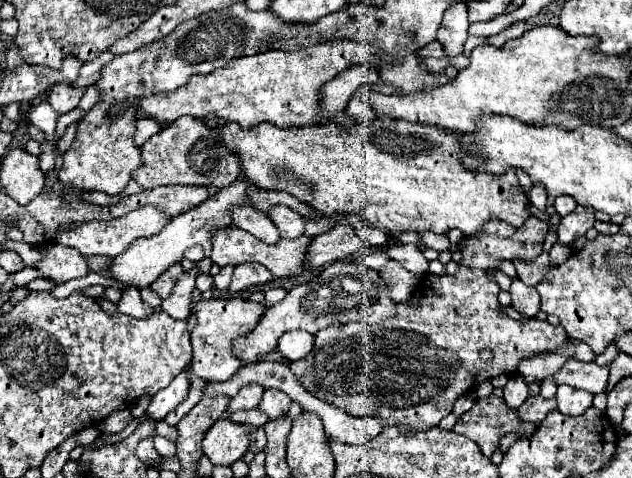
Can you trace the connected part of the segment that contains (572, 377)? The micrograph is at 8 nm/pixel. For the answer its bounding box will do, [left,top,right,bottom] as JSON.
[553,359,609,393]

